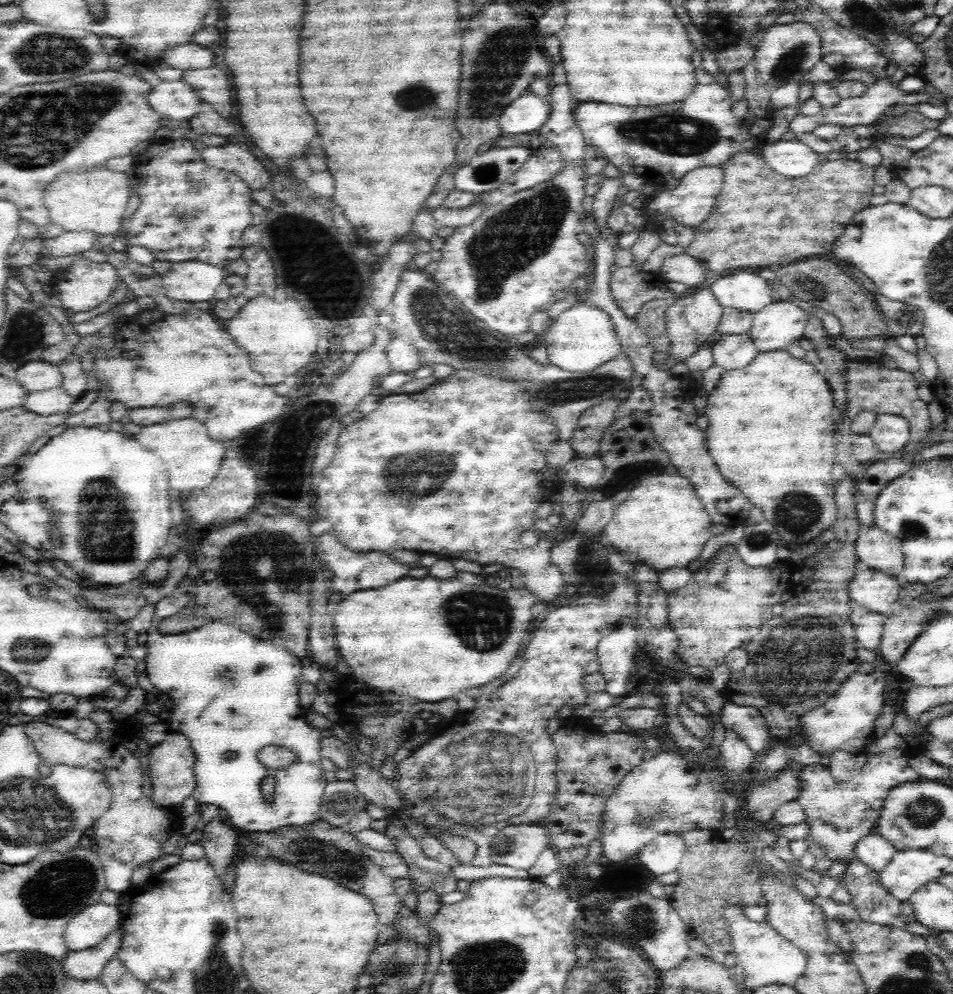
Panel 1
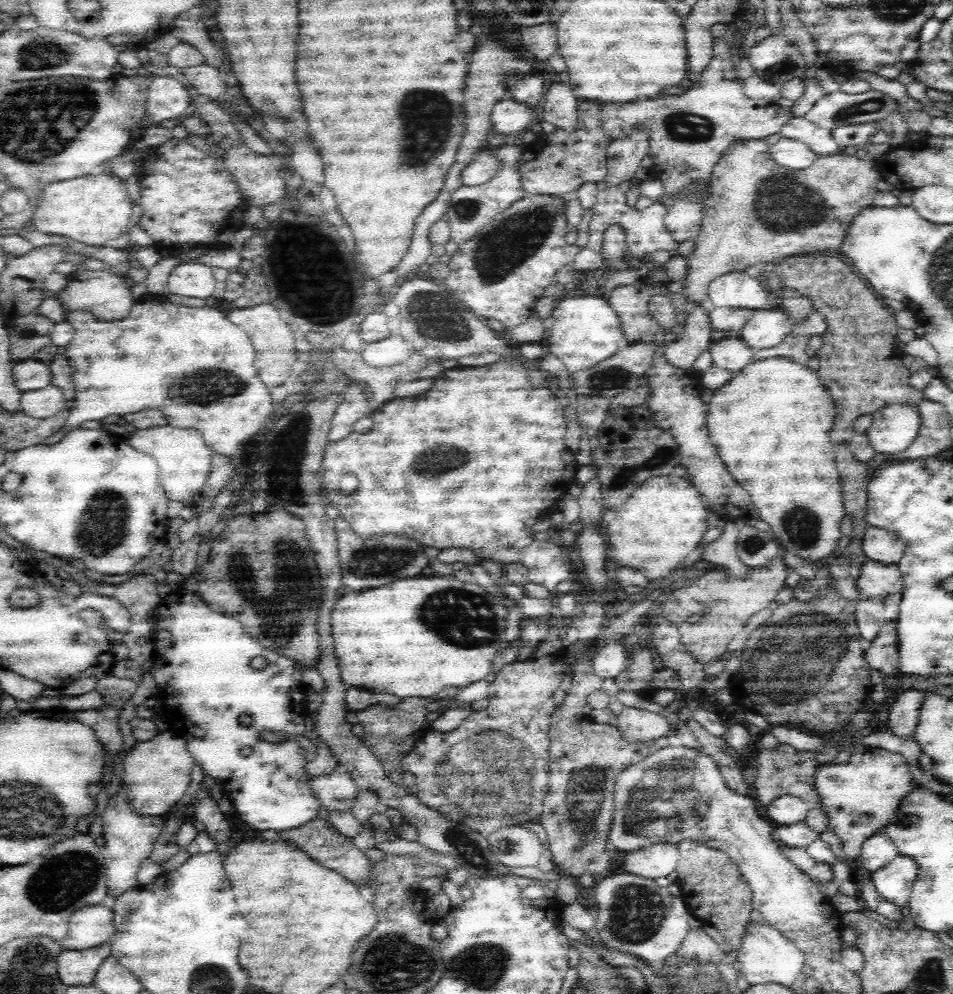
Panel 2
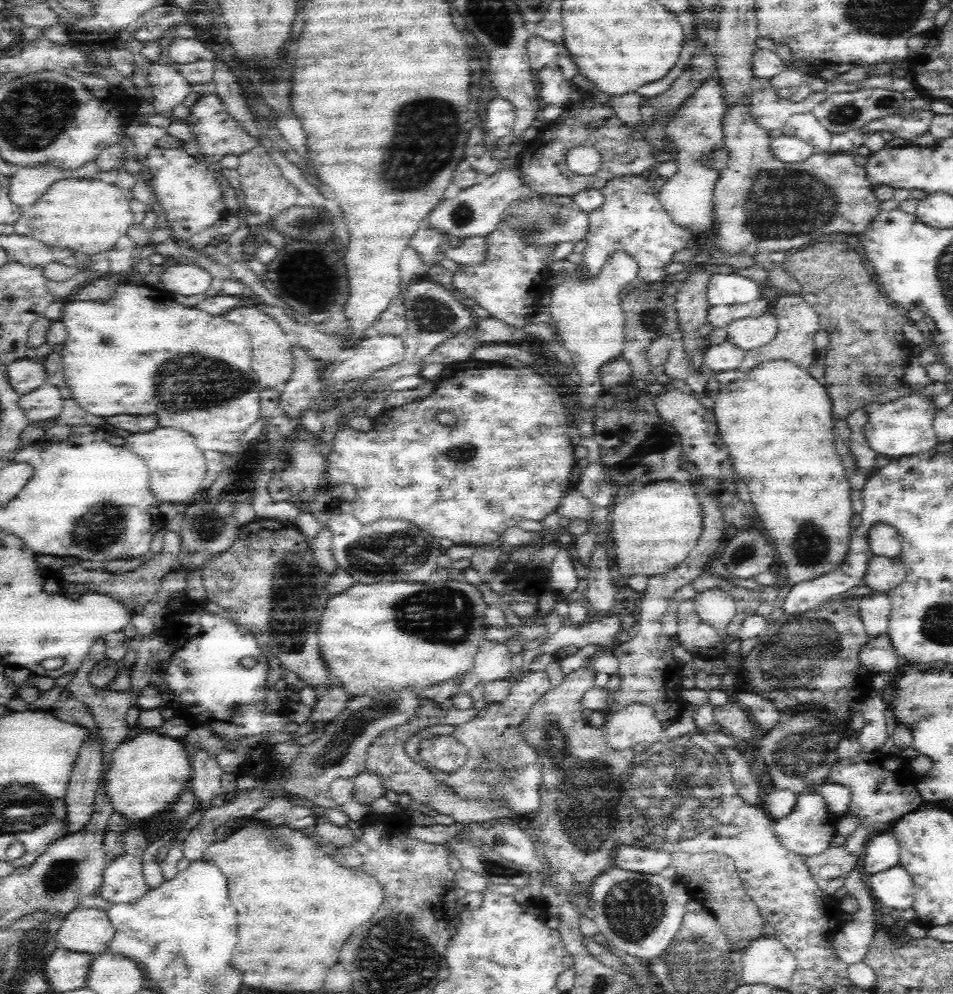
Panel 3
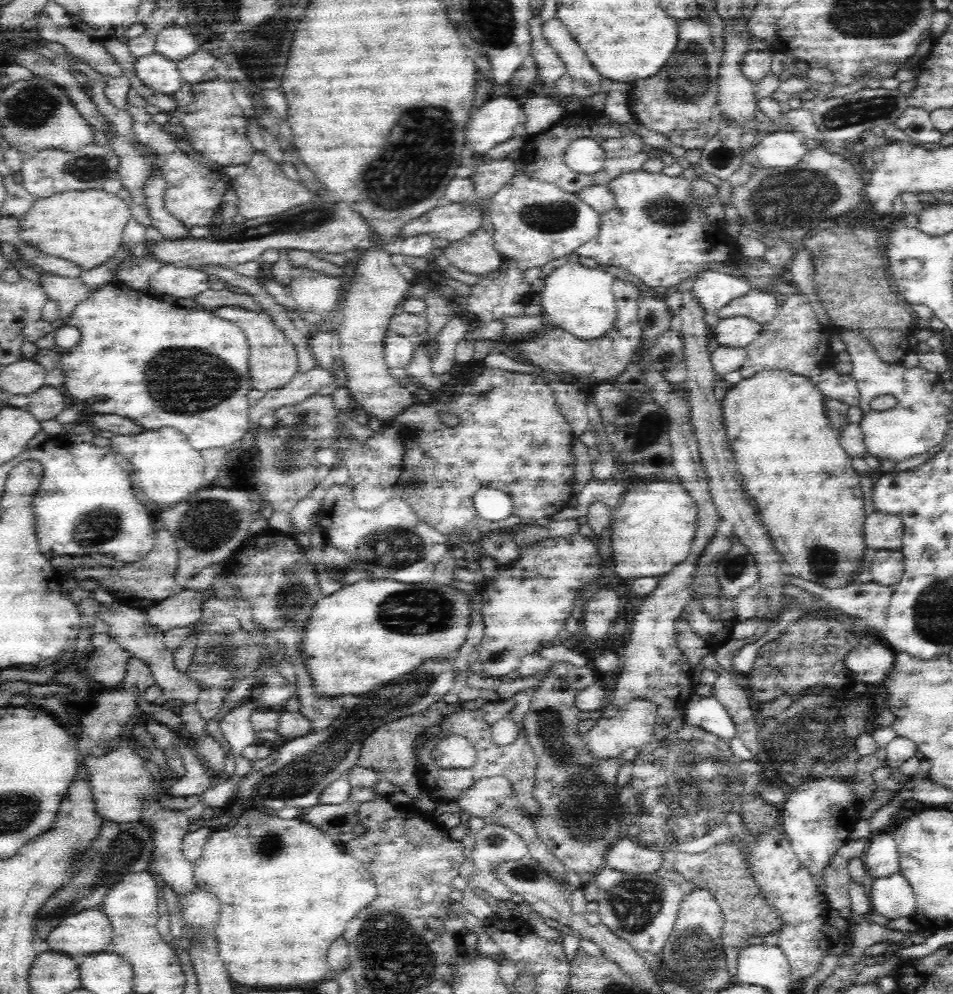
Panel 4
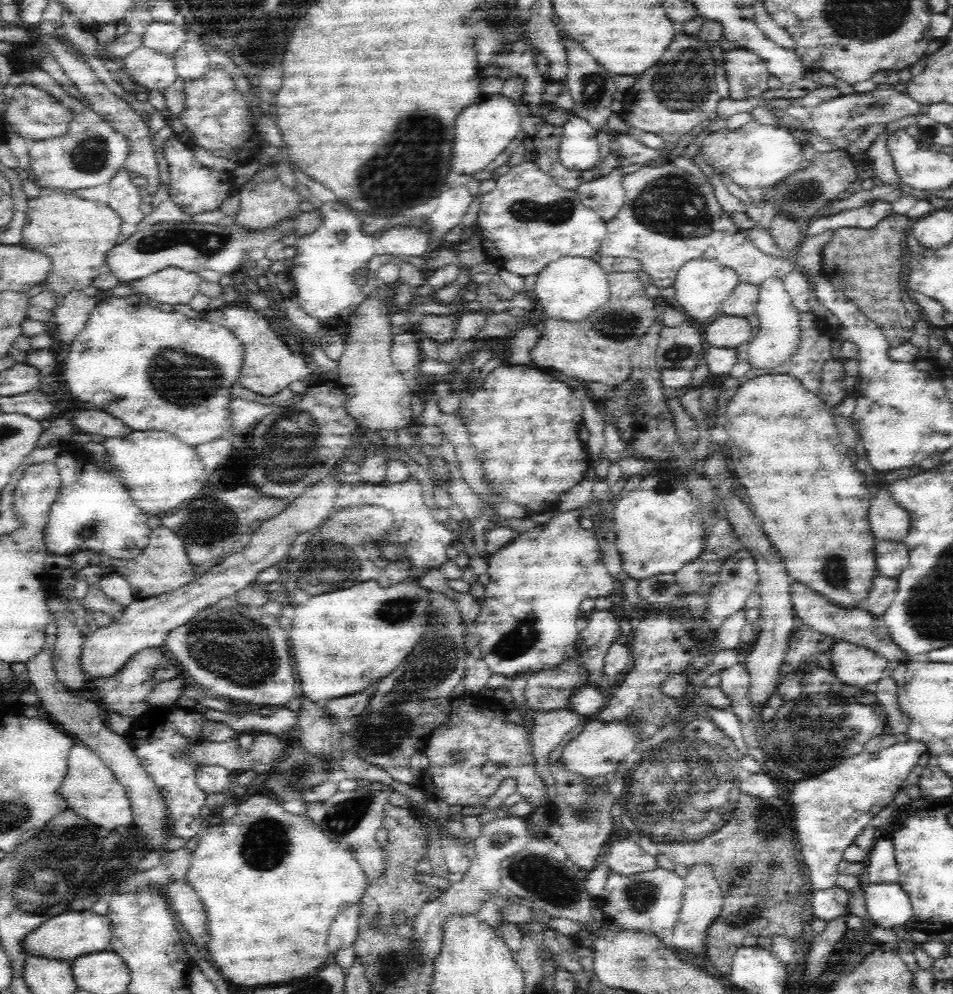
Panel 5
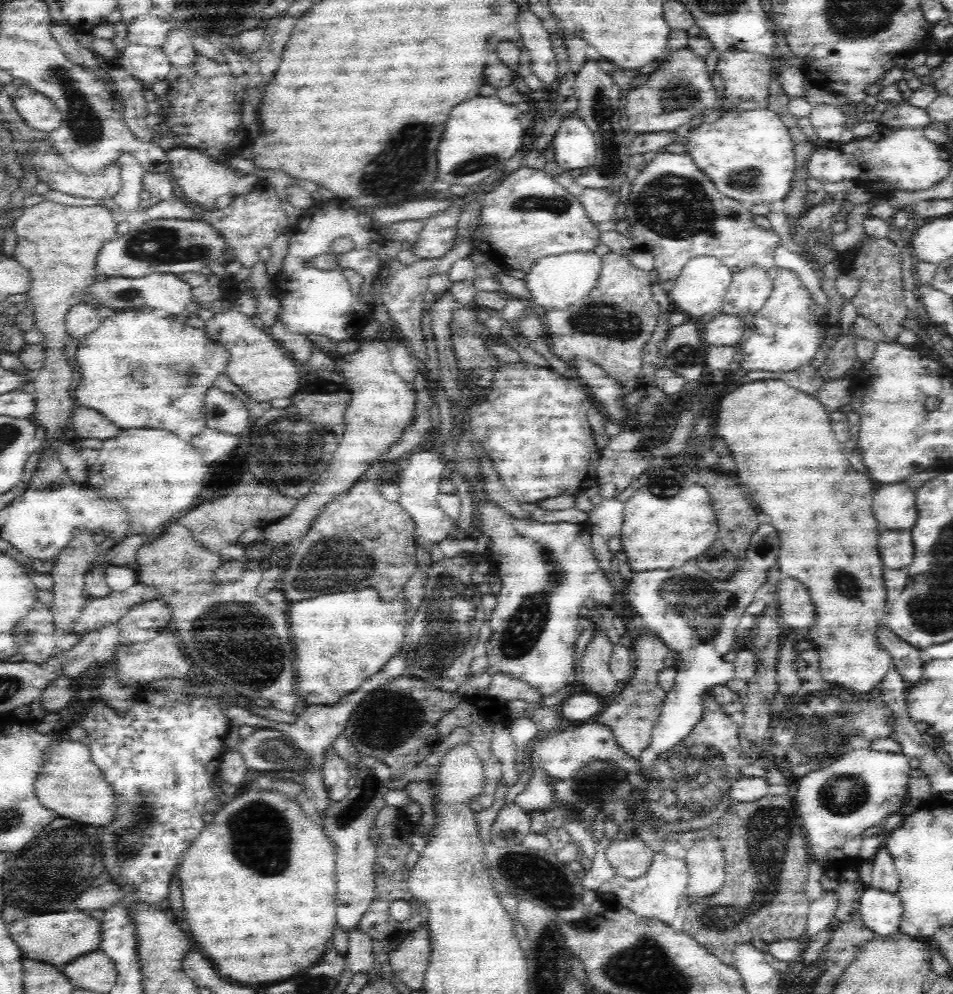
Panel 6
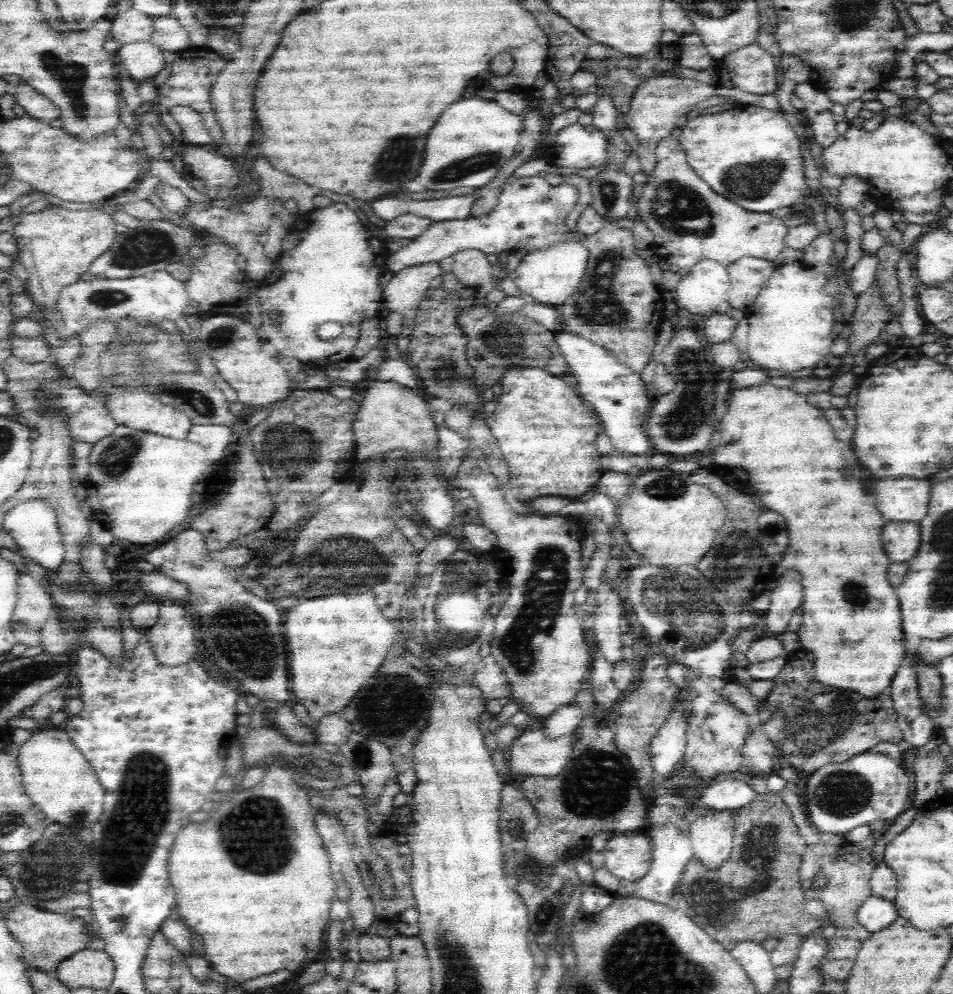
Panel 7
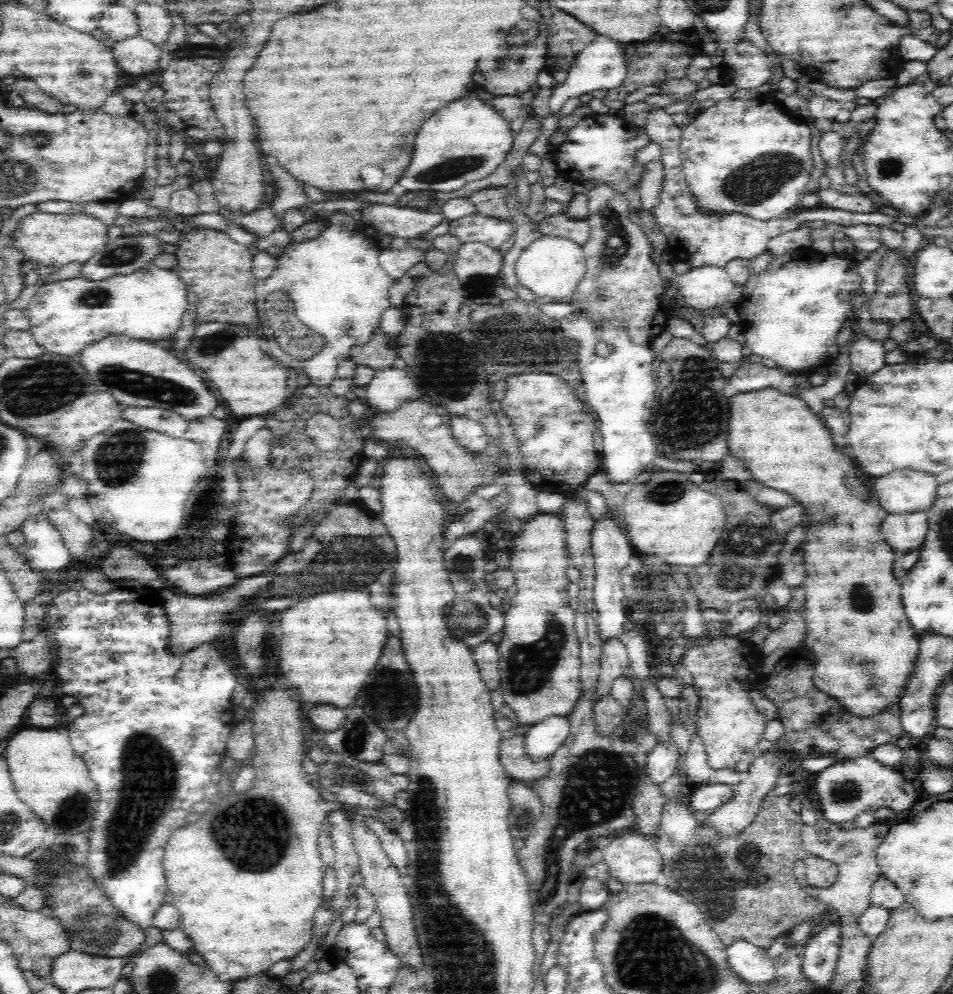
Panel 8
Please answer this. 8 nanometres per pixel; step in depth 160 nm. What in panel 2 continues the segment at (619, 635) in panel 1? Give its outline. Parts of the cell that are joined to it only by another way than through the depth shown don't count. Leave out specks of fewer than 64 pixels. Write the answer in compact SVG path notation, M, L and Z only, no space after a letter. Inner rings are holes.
M608 640L593 658L593 669L600 679L616 680L627 669L629 646L619 640Z

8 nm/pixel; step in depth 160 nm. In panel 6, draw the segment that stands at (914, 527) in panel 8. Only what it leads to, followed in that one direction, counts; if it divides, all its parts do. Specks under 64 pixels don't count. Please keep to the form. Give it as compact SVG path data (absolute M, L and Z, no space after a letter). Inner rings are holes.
M884 530L878 542L880 557L888 570L906 570L912 563L914 548L910 531Z

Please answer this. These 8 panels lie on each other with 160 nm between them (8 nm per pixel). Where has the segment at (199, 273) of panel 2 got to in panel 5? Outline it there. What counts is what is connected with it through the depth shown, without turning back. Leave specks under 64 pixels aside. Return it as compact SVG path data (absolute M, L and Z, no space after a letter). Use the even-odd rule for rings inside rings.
M170 266L132 281L132 288L136 293L149 296L151 303L164 307L164 304L188 304L199 294L201 282L198 273Z

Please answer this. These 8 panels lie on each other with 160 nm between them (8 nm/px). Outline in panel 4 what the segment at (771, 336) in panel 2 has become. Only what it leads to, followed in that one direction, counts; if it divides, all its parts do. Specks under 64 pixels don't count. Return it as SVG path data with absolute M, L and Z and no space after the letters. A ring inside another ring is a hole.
M746 316L720 319L712 335L720 345L746 348L762 336L763 325Z

